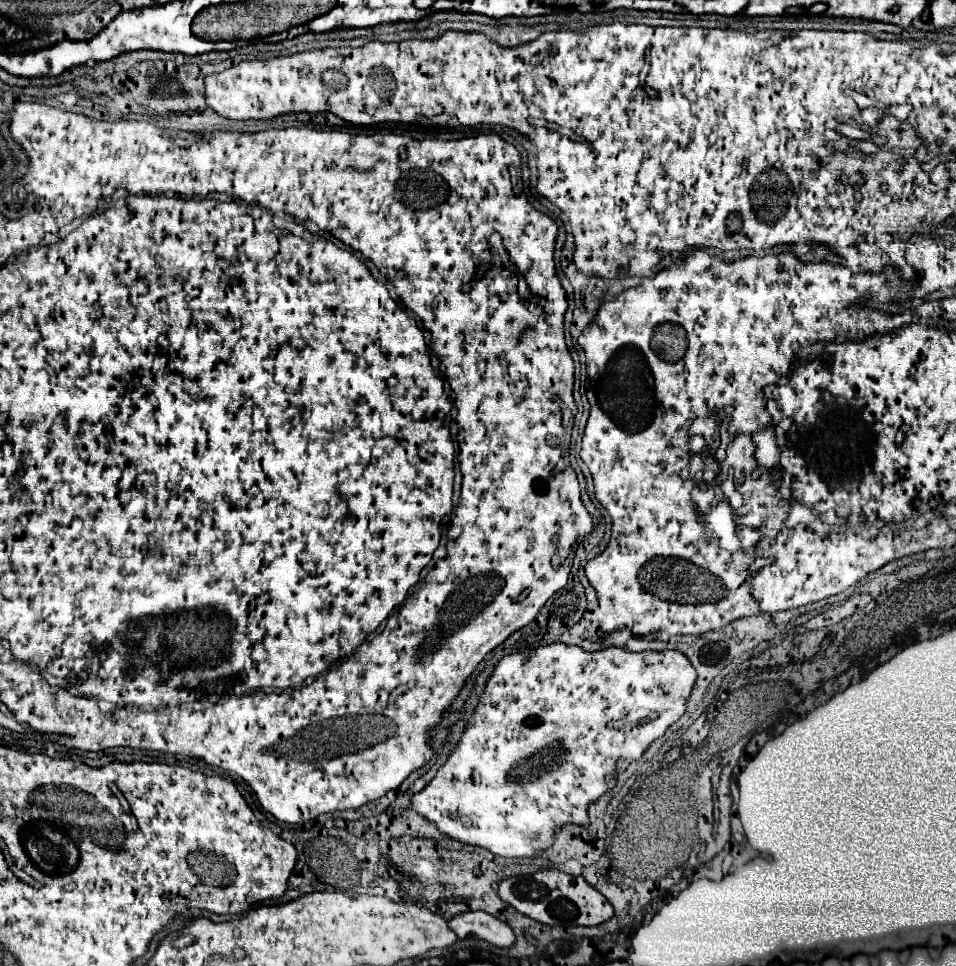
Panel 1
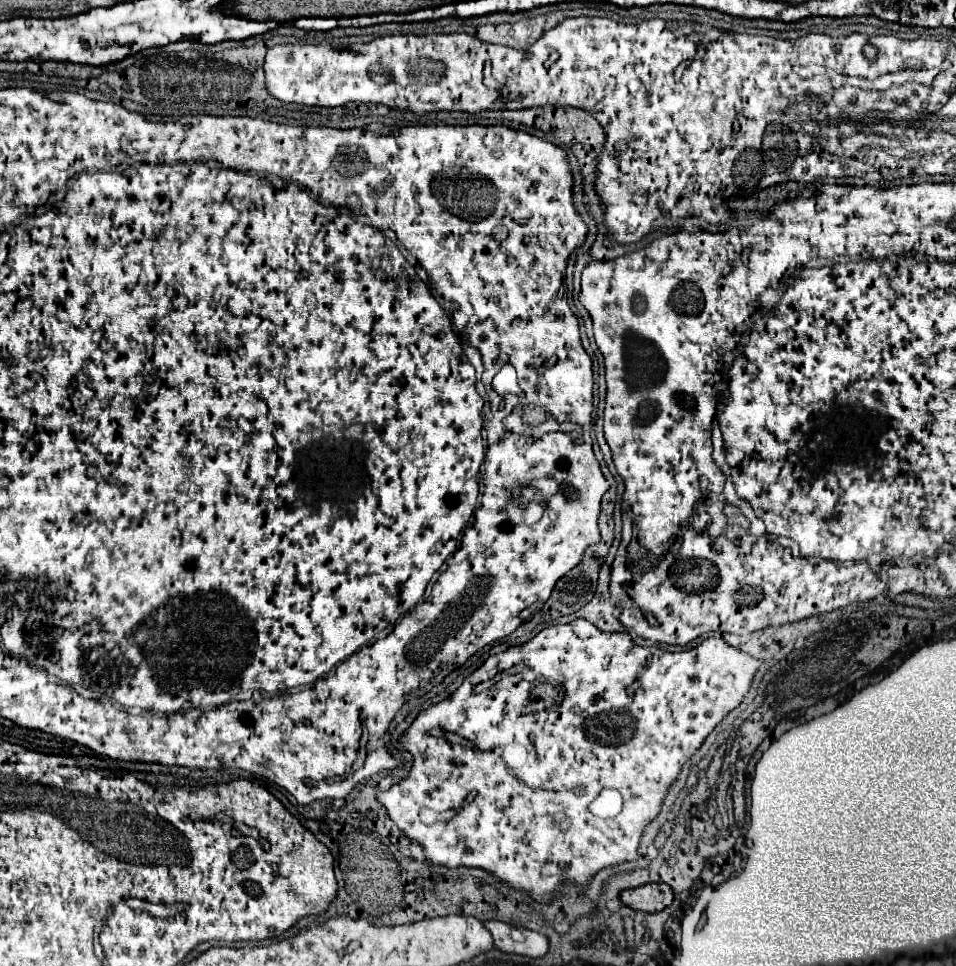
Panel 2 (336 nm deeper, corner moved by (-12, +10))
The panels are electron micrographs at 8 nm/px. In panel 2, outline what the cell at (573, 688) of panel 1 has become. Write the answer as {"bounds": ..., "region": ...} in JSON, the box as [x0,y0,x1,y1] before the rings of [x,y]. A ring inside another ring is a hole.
{"bounds":[376,618,762,904],"region":[[[578,618],[570,624],[548,626],[540,634],[536,634],[532,640],[524,642],[522,646],[514,646],[514,648],[508,648],[506,652],[490,656],[478,670],[474,670],[462,682],[462,686],[450,698],[422,710],[416,716],[416,720],[410,724],[410,728],[400,736],[402,748],[412,754],[412,760],[414,760],[412,770],[408,772],[408,776],[404,780],[390,786],[386,792],[378,792],[376,798],[386,808],[390,820],[400,828],[400,832],[408,840],[418,842],[424,848],[424,856],[432,864],[446,866],[446,868],[460,868],[460,866],[482,868],[488,874],[492,874],[498,882],[514,886],[516,890],[530,892],[532,900],[536,900],[540,904],[552,904],[556,892],[566,882],[576,884],[580,890],[586,890],[592,876],[596,872],[600,872],[602,868],[638,860],[640,838],[642,838],[646,826],[660,814],[662,802],[664,802],[670,786],[676,782],[682,766],[694,756],[694,752],[704,744],[706,736],[728,716],[728,712],[732,712],[742,702],[742,698],[750,692],[752,678],[758,672],[760,664],[762,662],[758,658],[728,646],[722,638],[706,638],[700,646],[686,650],[686,652],[664,652],[658,648],[644,648],[644,646],[634,644],[628,632],[602,632],[592,622],[588,622],[584,618]],[[474,678],[476,680],[486,678],[484,686],[482,686],[482,682],[476,682],[478,686],[474,688],[474,682],[472,682]],[[602,788],[616,788],[624,798],[622,812],[616,818],[598,818],[588,810],[590,802],[598,796],[598,792]],[[422,806],[438,810],[438,812],[454,808],[456,816],[448,824],[426,826],[418,820],[418,812]],[[550,862],[558,864],[560,870],[556,870],[554,874],[544,874],[544,866]]]}

